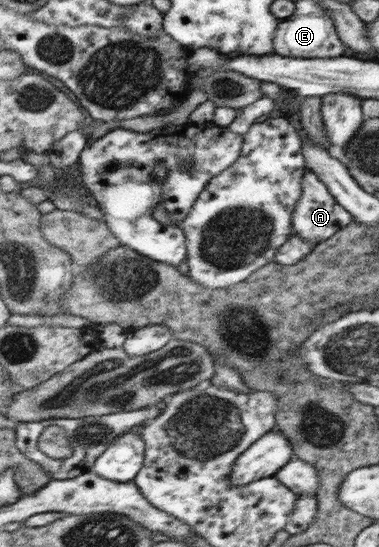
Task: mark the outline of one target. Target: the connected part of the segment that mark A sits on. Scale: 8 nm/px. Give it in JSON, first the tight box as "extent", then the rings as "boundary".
{"extent":[293,169,353,245],"boundary":[[[306,169],[306,174],[302,177],[302,196],[298,199],[297,207],[294,207],[293,214],[293,235],[300,236],[314,245],[332,238],[337,231],[344,229],[353,221],[350,214],[342,204],[337,202],[332,192],[322,183],[322,180],[311,169]]]}

